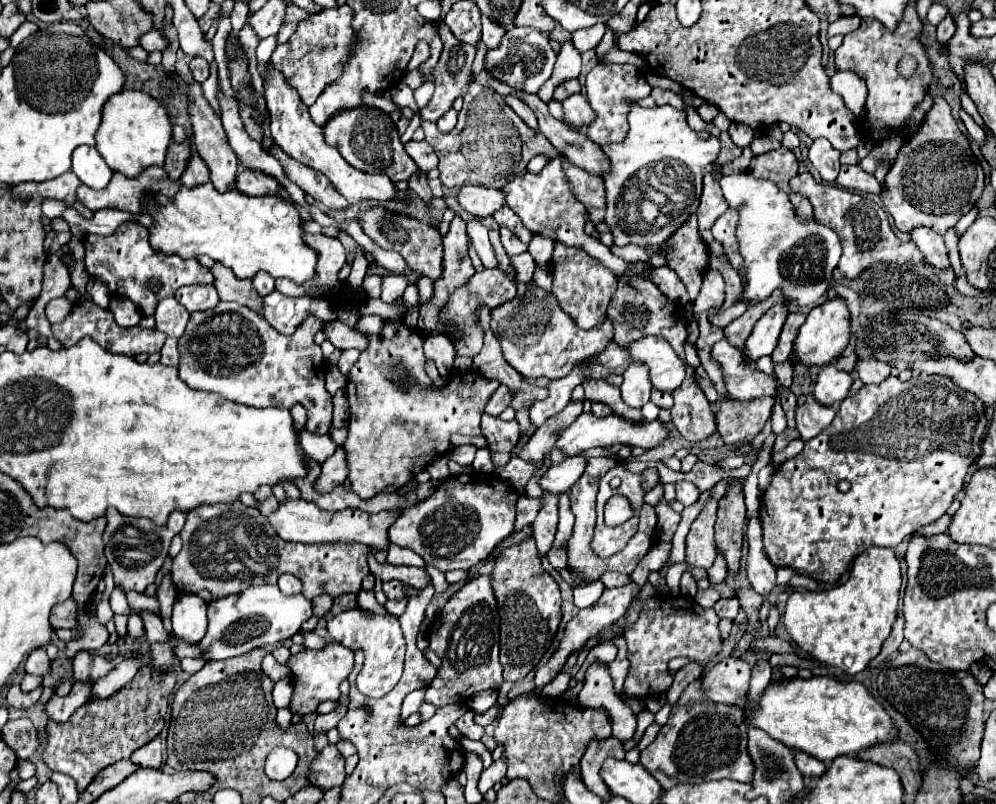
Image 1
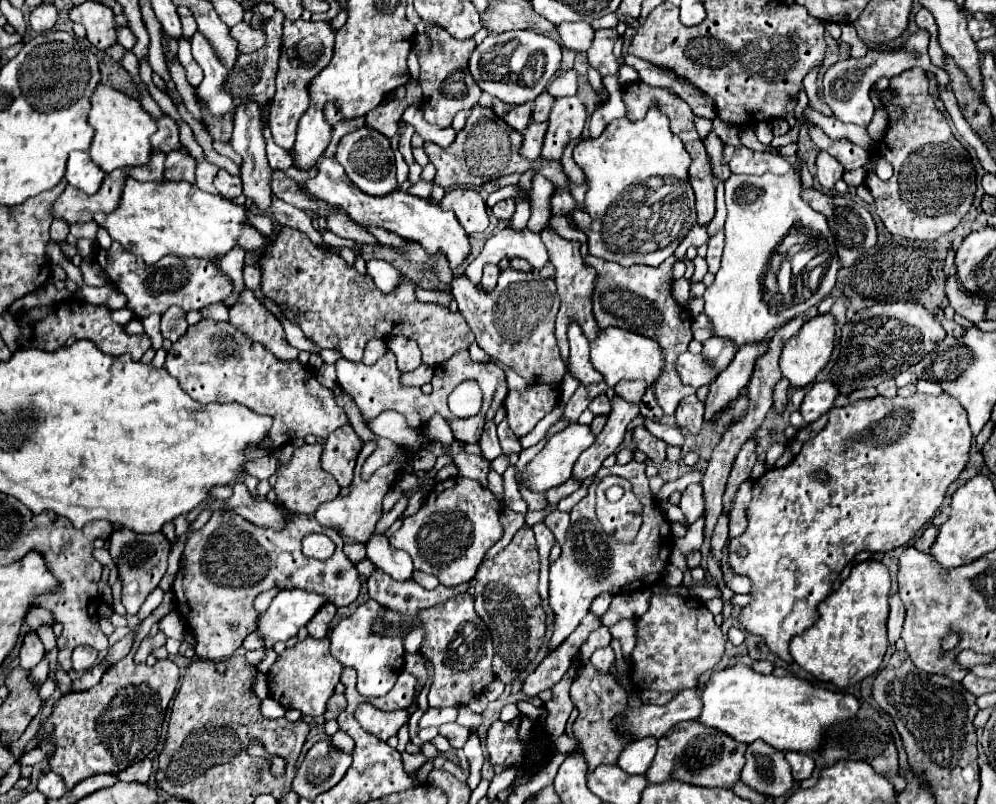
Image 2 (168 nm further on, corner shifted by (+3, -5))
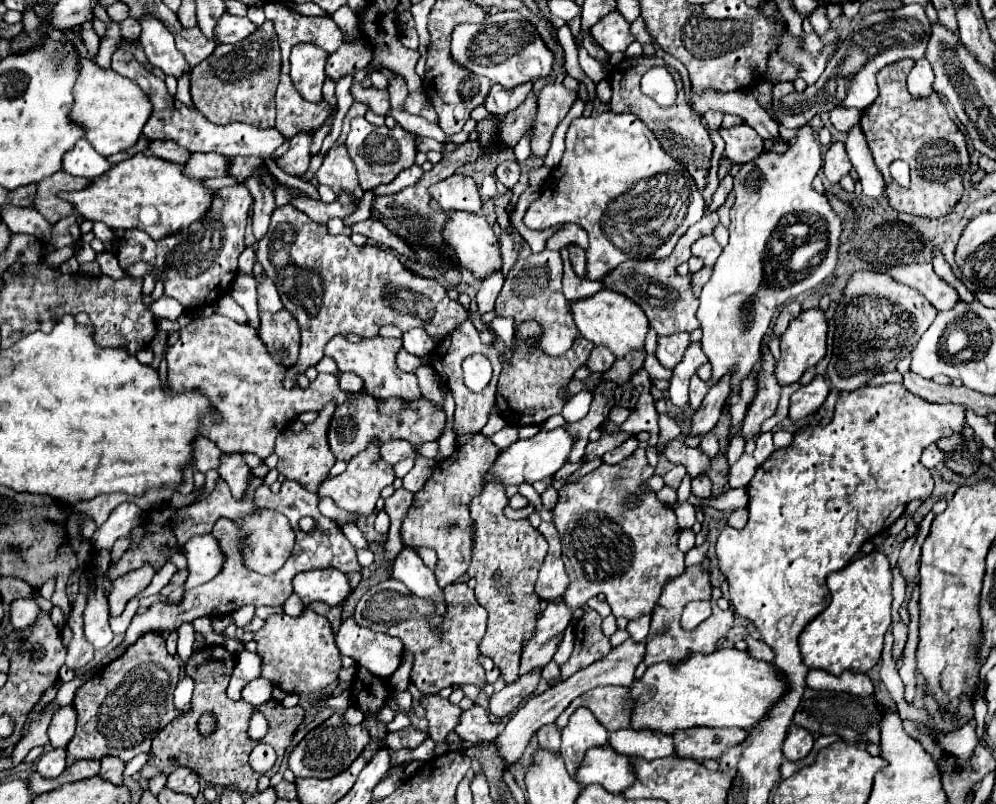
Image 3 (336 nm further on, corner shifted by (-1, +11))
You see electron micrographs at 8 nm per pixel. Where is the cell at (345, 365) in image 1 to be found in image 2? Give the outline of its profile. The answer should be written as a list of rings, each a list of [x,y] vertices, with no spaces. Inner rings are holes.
[[[289,226],[277,232],[271,252],[259,258],[259,268],[263,274],[263,294],[287,306],[291,314],[299,314],[295,322],[321,348],[339,346],[345,360],[359,362],[371,338],[393,338],[401,334],[419,344],[425,364],[439,366],[475,342],[475,335],[461,312],[451,312],[435,302],[419,302],[413,294],[411,280],[405,280],[397,292],[383,294],[367,274],[357,274],[339,254],[315,246],[307,234]]]

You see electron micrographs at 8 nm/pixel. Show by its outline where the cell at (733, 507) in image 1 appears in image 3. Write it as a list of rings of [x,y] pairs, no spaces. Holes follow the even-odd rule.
[[[767,346],[761,348],[761,362],[763,362],[763,368],[757,372],[757,394],[755,394],[755,400],[751,400],[749,404],[747,416],[741,426],[741,432],[745,438],[753,438],[759,432],[761,424],[775,414],[779,394],[781,394],[781,386],[773,376],[775,358]]]

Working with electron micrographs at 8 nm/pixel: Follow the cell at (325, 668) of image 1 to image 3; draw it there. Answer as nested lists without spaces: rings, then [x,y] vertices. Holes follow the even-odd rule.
[[[305,608],[297,618],[287,614],[271,614],[265,626],[255,632],[257,654],[261,656],[261,676],[291,694],[311,694],[325,690],[337,680],[341,668],[341,654],[335,646],[331,624],[325,616]]]

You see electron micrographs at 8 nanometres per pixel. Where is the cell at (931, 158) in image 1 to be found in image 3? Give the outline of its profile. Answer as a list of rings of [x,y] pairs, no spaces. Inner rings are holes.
[[[899,60],[889,64],[879,72],[879,96],[877,100],[865,108],[861,114],[861,130],[867,138],[867,144],[873,152],[875,164],[885,178],[887,198],[891,208],[897,212],[907,212],[925,218],[941,218],[947,216],[953,206],[963,196],[963,174],[969,170],[969,152],[965,146],[963,132],[955,126],[949,118],[945,104],[937,94],[927,98],[913,98],[907,92],[905,80],[911,68],[915,66],[913,60]],[[895,160],[903,160],[911,168],[911,186],[899,186],[891,174],[889,166]]]

